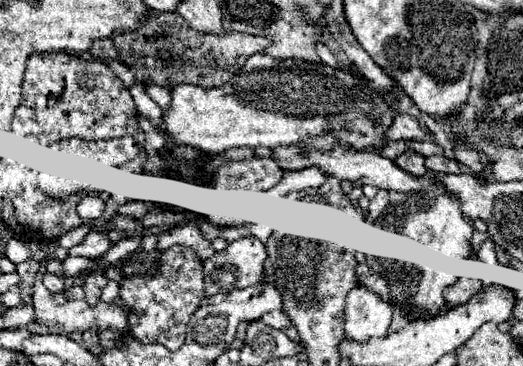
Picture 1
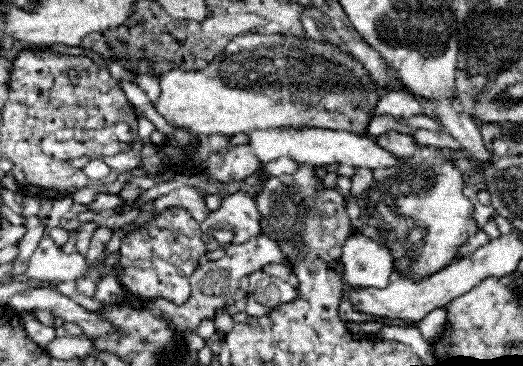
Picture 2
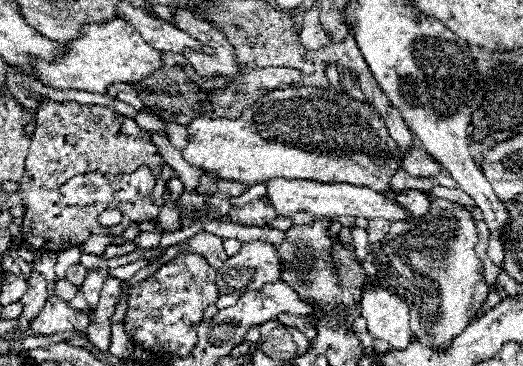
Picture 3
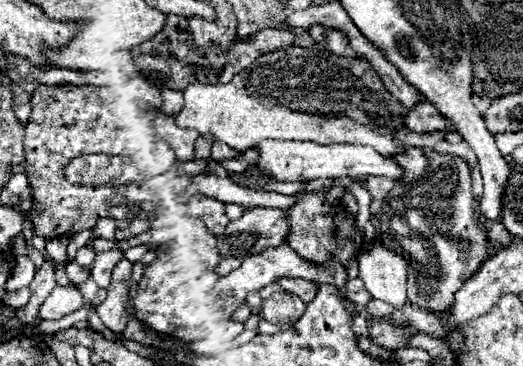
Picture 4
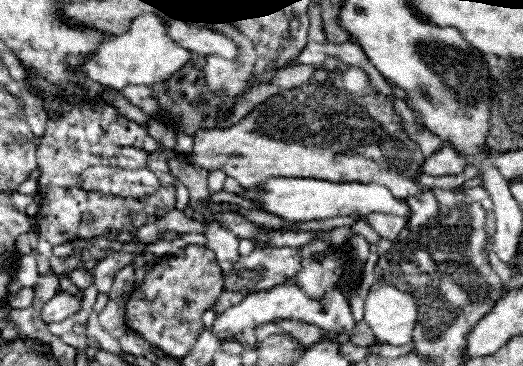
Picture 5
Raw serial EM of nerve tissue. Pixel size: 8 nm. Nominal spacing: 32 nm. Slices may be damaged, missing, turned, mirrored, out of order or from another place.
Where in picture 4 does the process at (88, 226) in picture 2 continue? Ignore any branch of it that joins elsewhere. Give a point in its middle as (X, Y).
(101, 271)

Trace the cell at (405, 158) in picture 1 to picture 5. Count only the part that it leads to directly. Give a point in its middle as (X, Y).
(424, 206)

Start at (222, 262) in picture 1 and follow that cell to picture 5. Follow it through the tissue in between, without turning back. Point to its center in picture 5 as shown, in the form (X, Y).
(262, 270)

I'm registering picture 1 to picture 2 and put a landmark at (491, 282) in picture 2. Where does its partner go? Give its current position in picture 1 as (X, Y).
(491, 329)

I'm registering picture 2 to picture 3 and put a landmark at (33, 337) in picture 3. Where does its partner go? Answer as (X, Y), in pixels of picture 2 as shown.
(17, 284)

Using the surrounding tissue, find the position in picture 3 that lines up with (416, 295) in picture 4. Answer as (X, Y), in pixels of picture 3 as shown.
(418, 337)

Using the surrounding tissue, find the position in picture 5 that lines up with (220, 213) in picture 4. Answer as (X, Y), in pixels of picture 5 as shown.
(232, 247)

